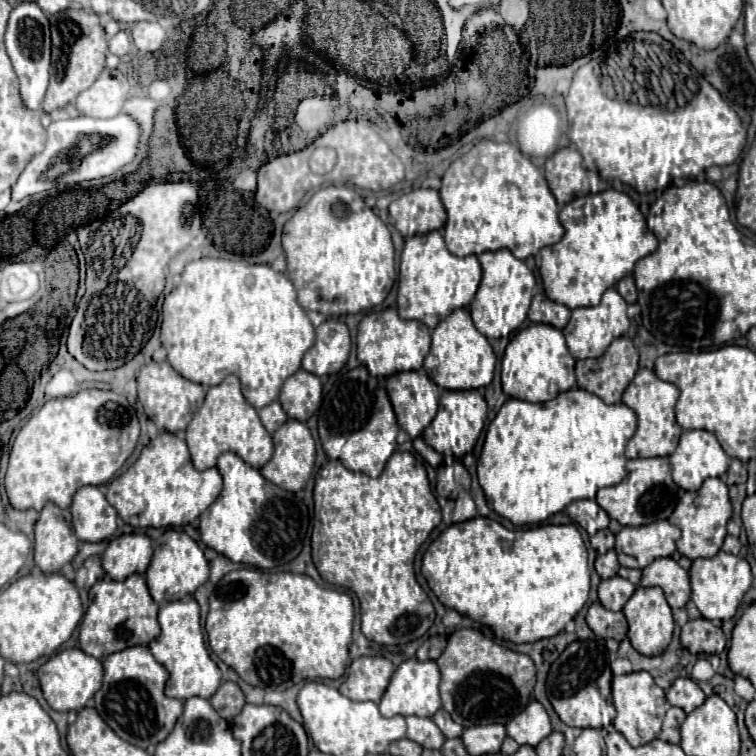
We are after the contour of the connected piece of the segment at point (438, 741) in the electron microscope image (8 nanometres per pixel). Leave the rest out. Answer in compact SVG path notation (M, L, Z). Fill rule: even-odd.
M406 717L408 733L406 737L420 743L424 749L440 749L446 737L430 717Z

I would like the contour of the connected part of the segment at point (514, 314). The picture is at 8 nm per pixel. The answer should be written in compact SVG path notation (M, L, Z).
M498 249L498 251L486 251L478 255L480 265L482 265L482 281L480 287L474 295L474 301L470 303L470 313L476 329L486 335L488 339L500 339L500 337L510 337L526 319L530 301L532 301L532 291L536 285L536 277L532 269L522 259L516 259L508 249Z

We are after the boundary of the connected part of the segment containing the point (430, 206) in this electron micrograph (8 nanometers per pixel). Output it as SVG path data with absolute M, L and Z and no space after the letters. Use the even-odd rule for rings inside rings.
M414 189L390 203L390 217L402 237L442 229L446 223L446 209L436 189Z

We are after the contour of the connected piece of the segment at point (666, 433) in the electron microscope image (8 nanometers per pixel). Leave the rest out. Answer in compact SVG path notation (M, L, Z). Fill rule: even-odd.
M640 369L636 373L636 377L632 379L632 383L626 387L626 391L622 395L622 403L628 405L630 409L634 409L638 415L638 431L634 433L634 437L630 439L630 443L626 447L628 459L666 457L666 455L674 453L674 449L678 445L678 437L682 433L682 427L678 425L676 415L674 415L674 405L678 401L678 395L680 395L678 387L668 381L658 379L654 371Z

